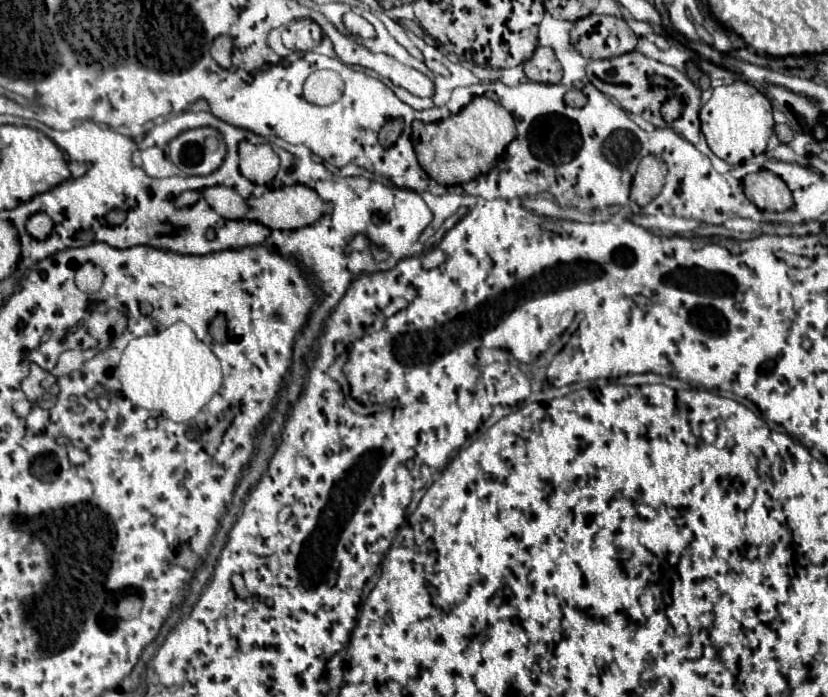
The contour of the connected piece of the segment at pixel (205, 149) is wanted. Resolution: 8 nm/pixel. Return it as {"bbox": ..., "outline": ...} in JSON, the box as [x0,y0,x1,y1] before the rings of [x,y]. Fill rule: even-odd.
{"bbox":[168,127,226,175],"outline":[[[212,127],[184,131],[168,147],[174,165],[186,175],[210,175],[222,165],[226,155],[226,143]]]}

